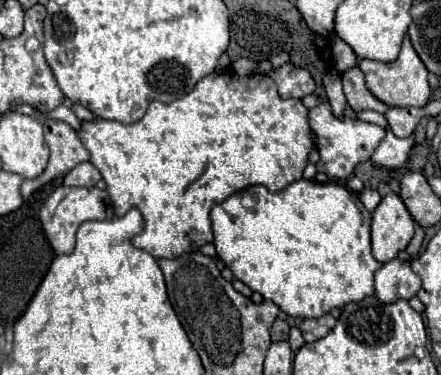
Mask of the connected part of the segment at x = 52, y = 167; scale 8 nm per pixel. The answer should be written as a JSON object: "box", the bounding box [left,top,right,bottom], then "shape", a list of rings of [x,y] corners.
{"box":[21,119,89,200],"shape":[[[45,119],[43,121],[43,131],[45,131],[45,141],[47,141],[49,151],[51,151],[49,165],[39,177],[23,181],[21,193],[23,193],[25,200],[29,198],[33,191],[37,191],[45,183],[49,183],[53,177],[65,175],[73,167],[77,167],[79,163],[89,159],[87,149],[83,147],[83,143],[77,137],[77,131],[71,125],[67,125],[65,121]]]}

